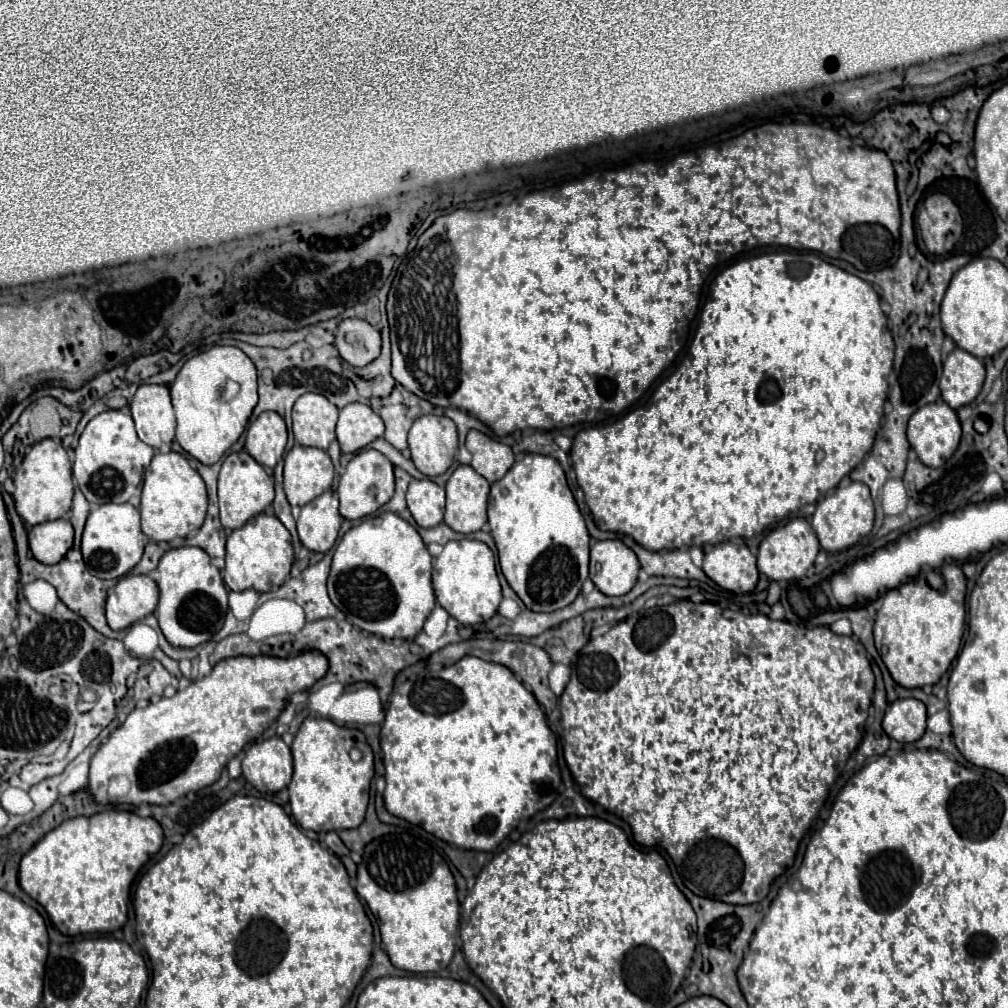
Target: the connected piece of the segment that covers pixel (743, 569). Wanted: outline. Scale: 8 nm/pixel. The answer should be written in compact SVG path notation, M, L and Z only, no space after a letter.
M727 540L707 548L703 572L731 592L751 592L759 578L755 556L737 540Z

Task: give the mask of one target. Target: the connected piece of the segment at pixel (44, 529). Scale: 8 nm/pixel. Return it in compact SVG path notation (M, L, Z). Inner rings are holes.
M51 520L29 530L29 548L43 564L57 564L73 546L73 526L69 520Z

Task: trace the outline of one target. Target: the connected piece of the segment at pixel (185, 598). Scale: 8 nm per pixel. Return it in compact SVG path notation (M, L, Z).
M193 546L173 548L159 560L157 586L161 596L155 616L165 638L177 648L195 648L207 642L225 622L227 588L221 572L209 560L207 552Z

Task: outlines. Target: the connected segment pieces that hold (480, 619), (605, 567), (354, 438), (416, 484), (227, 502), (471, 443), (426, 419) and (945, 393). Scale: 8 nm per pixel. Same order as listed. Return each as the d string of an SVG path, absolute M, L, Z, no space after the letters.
M457 540L447 542L433 562L433 588L437 602L463 626L483 624L495 616L501 604L501 584L495 570L495 556L485 542Z
M597 540L591 546L589 578L607 596L623 596L637 582L639 560L621 540Z
M347 404L339 410L339 422L337 422L337 442L341 446L341 452L357 452L371 444L375 438L381 438L385 432L383 420L367 406L367 404Z
M411 480L407 490L407 508L421 528L433 528L443 522L445 488L433 480Z
M245 450L233 452L225 458L219 472L219 510L221 524L227 530L241 528L249 518L261 514L273 502L273 480Z
M471 430L467 434L465 442L467 450L473 454L471 466L487 480L487 482L497 482L505 472L513 466L513 452L507 444L501 444L483 432Z
M427 414L413 422L409 430L411 460L425 476L439 476L451 464L457 450L457 428L447 416Z
M953 348L943 364L941 396L951 408L971 404L983 388L985 366L973 354Z

